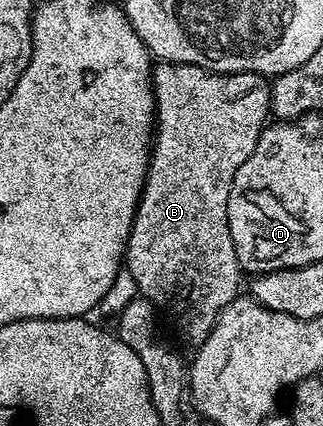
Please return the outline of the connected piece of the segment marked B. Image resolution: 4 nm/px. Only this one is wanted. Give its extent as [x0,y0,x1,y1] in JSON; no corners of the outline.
[124,61,272,344]

